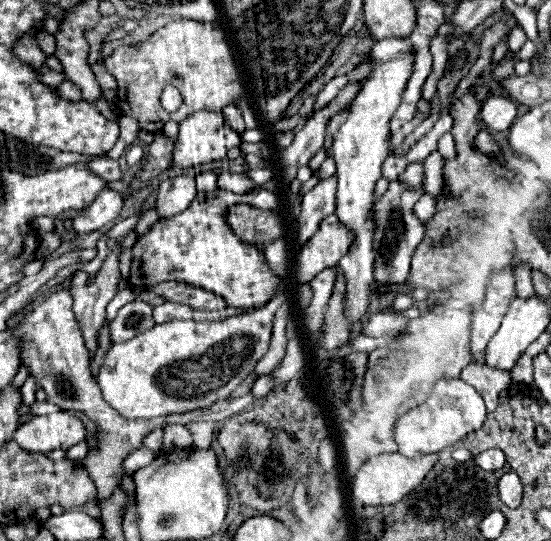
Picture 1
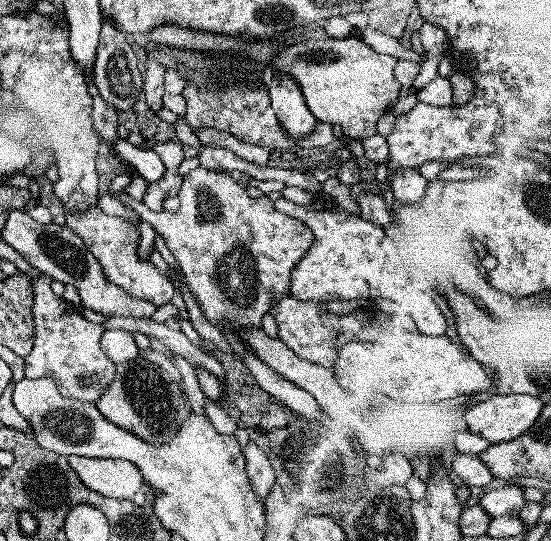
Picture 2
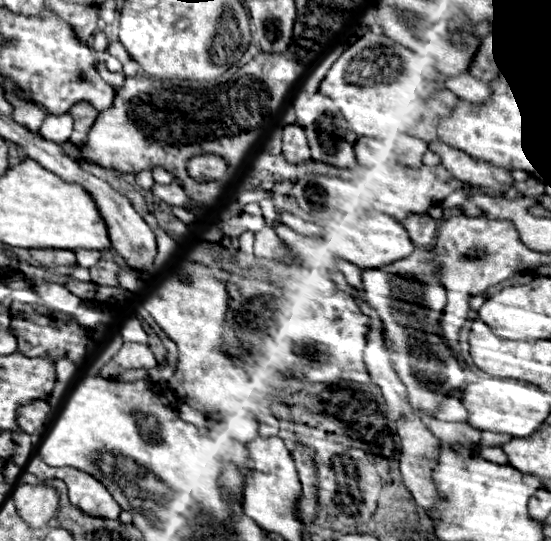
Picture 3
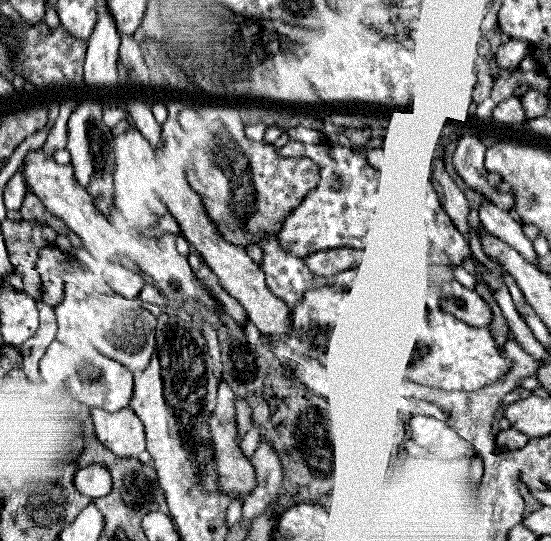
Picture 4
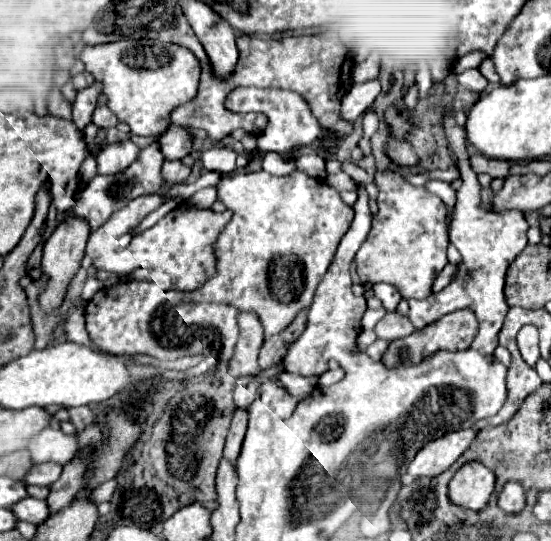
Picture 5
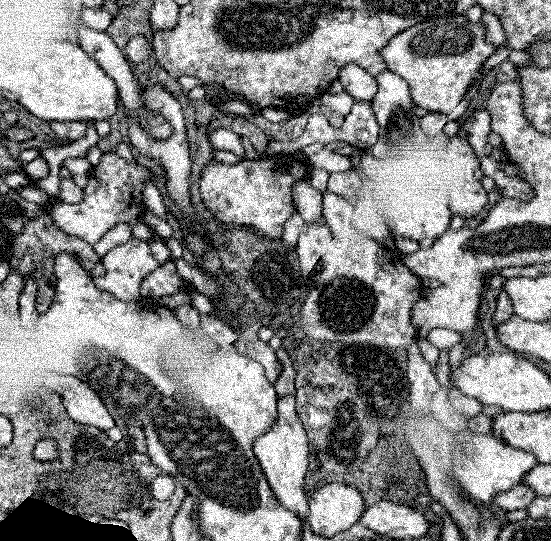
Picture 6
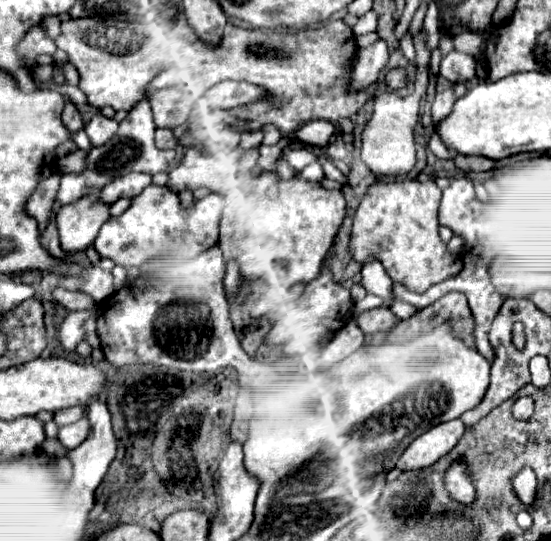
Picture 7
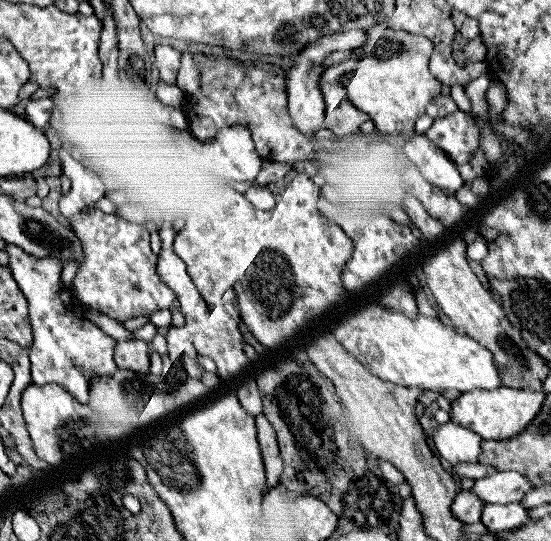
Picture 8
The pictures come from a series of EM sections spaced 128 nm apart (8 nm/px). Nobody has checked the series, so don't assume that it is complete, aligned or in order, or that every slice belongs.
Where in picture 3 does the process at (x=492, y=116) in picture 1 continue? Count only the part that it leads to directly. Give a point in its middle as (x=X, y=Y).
(x=57, y=129)

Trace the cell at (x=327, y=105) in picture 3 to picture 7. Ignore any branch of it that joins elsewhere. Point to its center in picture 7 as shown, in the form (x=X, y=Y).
(x=131, y=150)

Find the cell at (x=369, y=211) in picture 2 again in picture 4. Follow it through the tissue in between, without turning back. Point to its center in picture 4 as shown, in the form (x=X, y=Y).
(x=450, y=195)

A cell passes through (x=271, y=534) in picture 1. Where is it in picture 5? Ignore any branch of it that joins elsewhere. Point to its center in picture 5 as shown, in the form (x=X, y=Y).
(x=187, y=530)

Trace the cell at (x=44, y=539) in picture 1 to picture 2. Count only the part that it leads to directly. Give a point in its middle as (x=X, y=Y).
(x=531, y=513)

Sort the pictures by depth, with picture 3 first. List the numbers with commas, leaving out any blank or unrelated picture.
3, 6, 7, 5, 8, 2, 4, 1

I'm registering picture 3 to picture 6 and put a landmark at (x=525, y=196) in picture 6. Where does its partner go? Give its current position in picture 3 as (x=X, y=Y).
(x=472, y=216)

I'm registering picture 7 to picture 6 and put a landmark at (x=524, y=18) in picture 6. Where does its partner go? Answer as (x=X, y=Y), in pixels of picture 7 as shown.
(x=16, y=7)

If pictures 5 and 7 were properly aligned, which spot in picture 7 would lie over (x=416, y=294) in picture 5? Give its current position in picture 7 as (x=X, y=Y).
(x=407, y=289)

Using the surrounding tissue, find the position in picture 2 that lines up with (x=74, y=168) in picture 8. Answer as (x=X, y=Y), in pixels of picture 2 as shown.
(x=65, y=170)

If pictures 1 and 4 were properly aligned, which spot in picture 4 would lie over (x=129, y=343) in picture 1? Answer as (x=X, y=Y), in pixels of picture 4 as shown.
(x=458, y=324)

